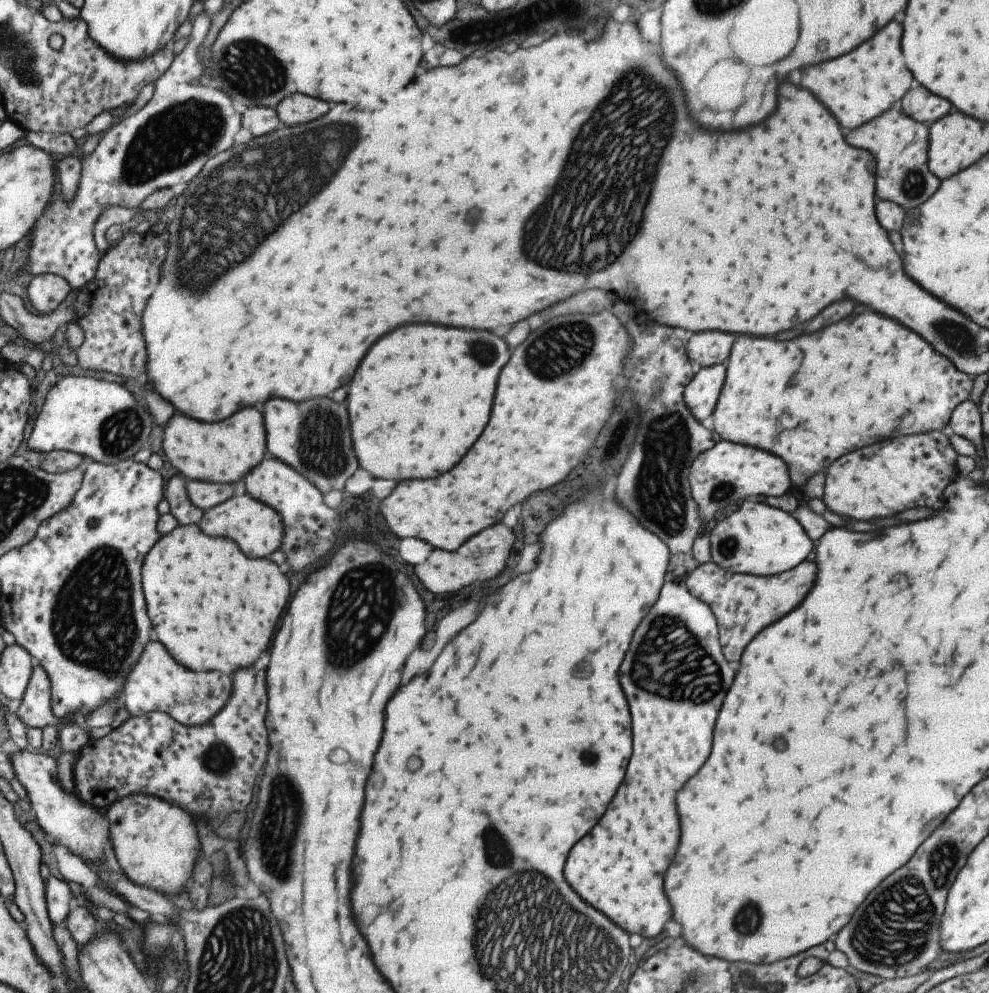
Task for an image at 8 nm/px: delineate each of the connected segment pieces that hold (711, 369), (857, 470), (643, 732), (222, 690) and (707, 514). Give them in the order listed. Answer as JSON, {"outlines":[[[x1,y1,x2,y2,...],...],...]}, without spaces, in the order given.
{"outlines":[[[722,364,701,367,685,386,683,402,697,420,707,418,715,408,725,373,726,367]],[[941,431,911,434,911,436,895,436,891,440,883,440,883,442,873,444,873,446,867,446,859,452,851,452,851,454,837,458,827,468,825,486,823,486,820,499,825,502,825,508,835,512,835,515,851,516,855,520,873,520,873,518,891,516,903,508,917,508,917,506,931,508,939,500,941,490,955,478,955,458,957,455,949,446,947,436]],[[665,578,662,586,659,598,633,632,633,640,617,672,629,704,633,738,633,754,625,770,625,780,591,832,573,844,563,872,565,880,569,880,567,884,575,888,581,900,597,908,597,912,613,920,628,935,637,934,647,943,661,937,665,922,671,918,669,902,663,896,663,872,679,842,675,792,707,760,713,722,733,680,733,670,719,650,717,623,708,604,693,596,684,580]],[[159,642,145,645,141,656,121,684,121,700,130,717,157,710,185,726,207,724,223,708,231,694,231,678,221,672,191,672,179,666]],[[719,441,713,448,698,454,689,469,688,484,693,500,699,510,702,526,719,516,721,512,733,512,735,506,745,498,756,499,765,496,782,496,791,489,787,480,785,464,777,456,765,450,739,446,733,442]]]}

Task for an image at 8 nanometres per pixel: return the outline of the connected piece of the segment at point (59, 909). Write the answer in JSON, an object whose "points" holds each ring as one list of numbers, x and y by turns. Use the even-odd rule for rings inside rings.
{"points":[[48,876,44,885,47,916,52,926,64,924,67,912,72,907,72,894,64,880]]}

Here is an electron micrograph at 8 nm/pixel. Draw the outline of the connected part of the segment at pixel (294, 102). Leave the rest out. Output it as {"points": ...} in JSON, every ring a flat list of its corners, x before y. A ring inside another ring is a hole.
{"points":[[293,94,293,96,283,98,275,109,281,125,291,127,323,116,329,110,329,106,317,98]]}

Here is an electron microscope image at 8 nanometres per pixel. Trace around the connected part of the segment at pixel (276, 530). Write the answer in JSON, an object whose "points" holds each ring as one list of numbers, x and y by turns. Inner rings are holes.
{"points":[[245,493,241,496,231,495,221,504,205,509,198,526,207,536,219,536,219,538,233,540,245,556,253,556,253,558,265,558,273,550,277,550,284,531,284,529,281,530,283,524,277,512]]}

